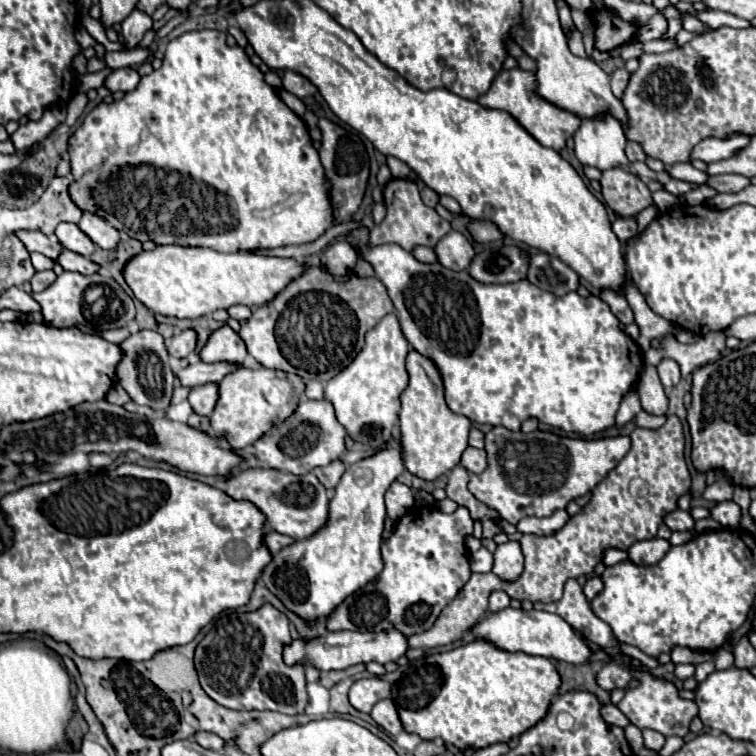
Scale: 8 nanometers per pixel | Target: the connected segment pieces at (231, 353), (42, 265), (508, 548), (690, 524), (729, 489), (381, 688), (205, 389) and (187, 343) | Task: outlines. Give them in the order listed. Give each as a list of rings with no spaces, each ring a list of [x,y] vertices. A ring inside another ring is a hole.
[[[228,324],[214,330],[210,334],[208,342],[200,350],[200,360],[204,360],[204,362],[226,360],[226,362],[242,364],[246,356],[248,356],[246,346],[242,344],[242,340],[238,340],[238,334]]]
[[[30,252],[30,258],[32,258],[32,266],[34,270],[48,270],[54,266],[54,260],[46,258],[44,254],[38,254],[38,252]]]
[[[506,542],[506,544],[500,544],[494,552],[492,572],[504,582],[516,582],[522,574],[522,562],[524,562],[524,556],[520,552],[520,544]]]
[[[674,510],[664,516],[664,524],[670,530],[692,530],[694,528],[694,518],[690,518],[688,512],[684,510]]]
[[[724,476],[706,488],[704,498],[710,502],[724,502],[724,500],[732,500],[732,492],[734,492],[734,486],[732,486],[730,478]]]
[[[382,678],[356,680],[350,688],[350,704],[360,712],[370,712],[378,700],[390,696],[390,684]]]
[[[204,384],[204,386],[192,388],[190,396],[188,396],[188,402],[198,416],[210,416],[216,406],[216,400],[218,400],[218,386],[216,384]]]
[[[184,330],[184,332],[180,332],[180,334],[176,334],[172,338],[172,344],[170,344],[168,352],[174,358],[184,358],[184,356],[188,356],[194,350],[194,346],[196,346],[194,330]]]

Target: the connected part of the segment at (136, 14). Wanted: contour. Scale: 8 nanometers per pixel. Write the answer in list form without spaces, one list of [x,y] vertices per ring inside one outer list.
[[[134,10],[134,12],[122,22],[122,44],[124,44],[124,48],[126,48],[126,50],[136,48],[136,46],[142,42],[146,30],[150,30],[150,28],[152,28],[152,18],[146,16],[146,14],[140,12],[140,10]]]

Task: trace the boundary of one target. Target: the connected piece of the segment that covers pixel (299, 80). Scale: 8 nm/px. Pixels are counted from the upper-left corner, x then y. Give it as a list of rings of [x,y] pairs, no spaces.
[[[284,72],[282,86],[284,86],[284,90],[288,90],[290,94],[294,94],[298,98],[306,98],[316,92],[316,88],[310,84],[310,80],[306,80],[304,76],[300,76],[296,72]]]

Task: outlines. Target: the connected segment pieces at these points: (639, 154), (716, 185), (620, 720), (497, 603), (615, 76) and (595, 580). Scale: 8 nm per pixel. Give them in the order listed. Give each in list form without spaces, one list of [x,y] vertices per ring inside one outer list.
[[[627,141],[625,147],[625,154],[628,156],[628,160],[630,162],[638,162],[638,160],[646,160],[646,154],[642,152],[642,148],[640,148],[640,144],[634,144],[632,141]]]
[[[720,174],[720,176],[710,176],[708,186],[712,186],[716,192],[740,192],[746,186],[750,186],[750,180],[744,176],[734,176],[734,174]]]
[[[612,704],[602,706],[602,718],[608,724],[614,724],[614,726],[626,726],[626,724],[630,724],[630,720],[626,720],[626,716],[616,706],[612,706]]]
[[[496,590],[490,594],[490,612],[496,612],[496,610],[502,610],[510,604],[510,596],[504,592],[504,590]]]
[[[624,66],[616,68],[616,70],[610,74],[610,80],[612,80],[612,94],[614,94],[616,98],[622,96],[622,92],[624,92],[624,88],[626,88],[626,84],[628,84],[628,78],[630,78],[630,74],[628,74],[628,70],[626,70]]]
[[[592,576],[586,584],[584,584],[584,594],[586,594],[586,598],[588,600],[594,600],[600,592],[602,592],[602,588],[604,588],[604,584],[602,584],[602,578],[598,578],[598,576]]]

